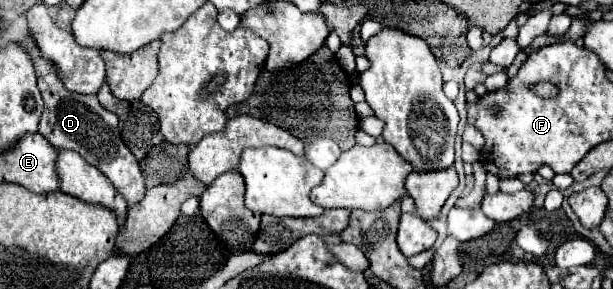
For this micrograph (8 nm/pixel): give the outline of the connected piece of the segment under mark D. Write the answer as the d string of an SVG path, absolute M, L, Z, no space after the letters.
M31 50L31 60L35 64L35 72L39 78L39 88L41 96L45 102L41 120L39 120L39 134L43 134L55 148L71 148L79 152L89 164L99 168L109 182L115 186L115 190L127 200L129 206L137 204L143 200L145 194L145 182L143 174L139 170L139 162L131 154L131 150L123 144L119 130L117 130L117 116L97 102L97 96L85 96L85 94L75 94L69 92L59 76L55 74L55 68L39 54L39 50Z

